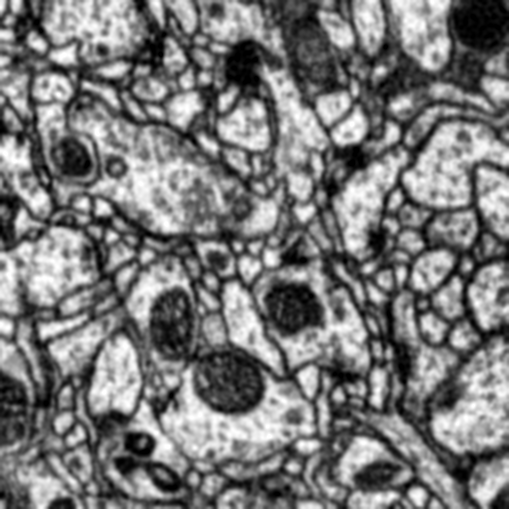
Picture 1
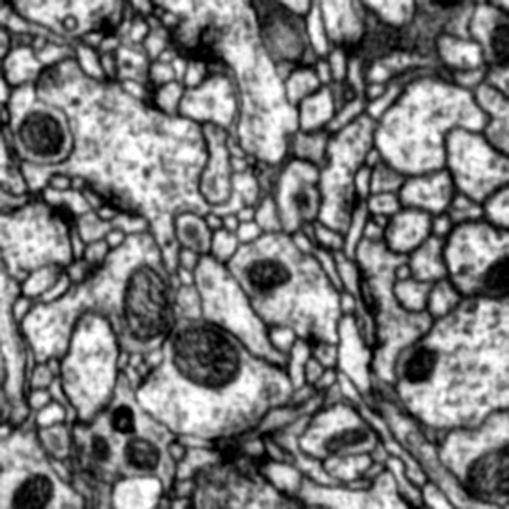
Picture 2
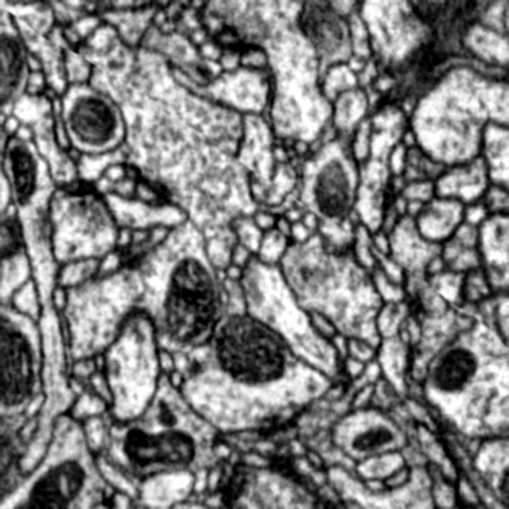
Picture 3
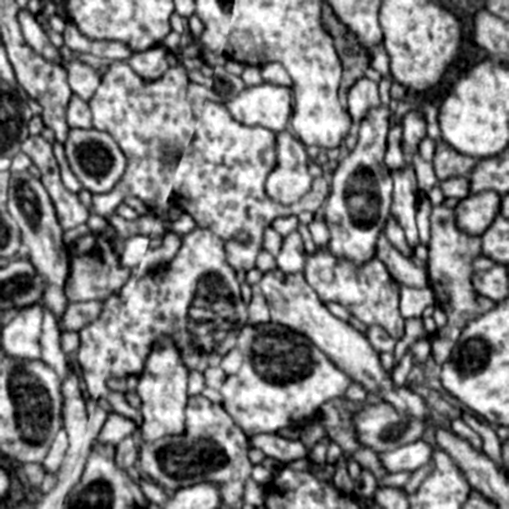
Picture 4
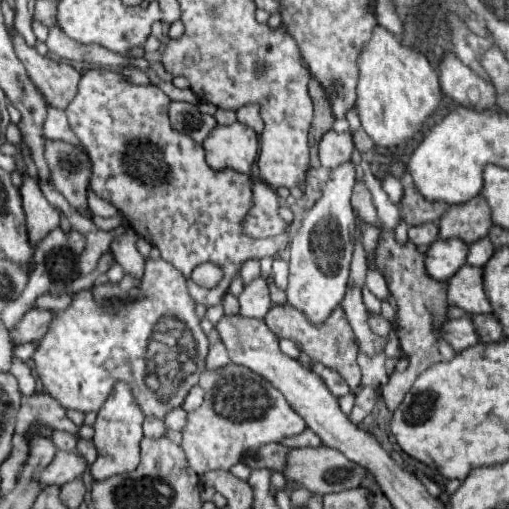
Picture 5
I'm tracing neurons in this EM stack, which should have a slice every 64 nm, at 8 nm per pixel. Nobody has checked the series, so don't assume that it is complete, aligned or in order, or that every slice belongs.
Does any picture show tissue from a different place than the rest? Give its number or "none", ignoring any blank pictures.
none

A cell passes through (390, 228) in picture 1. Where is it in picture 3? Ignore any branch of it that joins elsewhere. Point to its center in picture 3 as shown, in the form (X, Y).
(396, 162)

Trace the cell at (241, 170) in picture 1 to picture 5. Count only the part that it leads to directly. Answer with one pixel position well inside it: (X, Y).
(264, 221)

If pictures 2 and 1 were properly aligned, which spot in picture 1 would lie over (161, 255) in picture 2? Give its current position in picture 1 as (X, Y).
(188, 284)

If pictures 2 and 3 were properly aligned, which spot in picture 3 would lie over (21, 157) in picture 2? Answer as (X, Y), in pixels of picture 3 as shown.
(72, 141)

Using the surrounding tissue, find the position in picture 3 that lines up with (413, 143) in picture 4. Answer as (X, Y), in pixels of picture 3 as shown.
(386, 142)

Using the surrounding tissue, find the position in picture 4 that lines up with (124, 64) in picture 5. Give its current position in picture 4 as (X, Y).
(144, 56)

